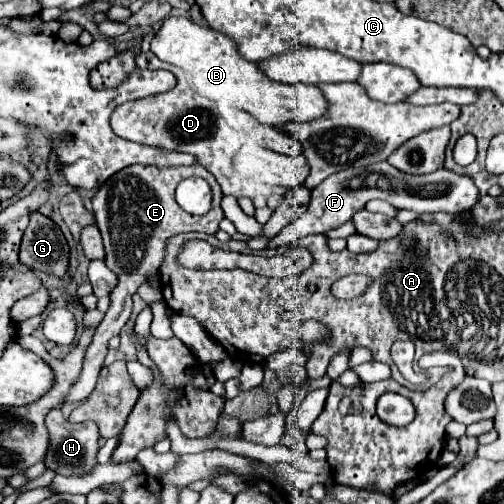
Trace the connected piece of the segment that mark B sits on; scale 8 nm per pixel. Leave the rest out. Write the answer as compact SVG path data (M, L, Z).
M168 17L162 29L152 39L150 49L160 61L168 61L184 69L194 79L194 87L200 95L206 95L214 101L226 101L242 111L248 111L262 125L280 127L290 121L306 123L312 119L320 119L328 111L328 101L324 99L324 93L314 85L290 85L268 79L260 71L258 63L252 63L238 53L230 37L210 27L200 27L186 17Z

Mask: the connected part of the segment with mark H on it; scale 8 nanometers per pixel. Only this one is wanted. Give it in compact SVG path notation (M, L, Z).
M52 409L46 415L46 429L50 433L50 445L44 457L46 469L52 469L58 475L64 477L82 477L86 473L92 473L92 469L98 465L98 449L100 449L100 433L94 423L80 423L74 425L64 419L60 409Z

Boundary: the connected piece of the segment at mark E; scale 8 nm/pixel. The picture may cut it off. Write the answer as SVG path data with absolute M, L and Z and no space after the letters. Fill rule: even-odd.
M198 163L190 167L166 167L166 169L152 167L152 165L130 165L124 171L118 171L116 175L112 175L112 179L108 179L96 191L94 201L92 201L96 227L100 229L102 239L104 239L106 267L118 275L118 285L110 293L112 305L106 311L102 323L96 329L92 343L88 345L84 353L80 377L72 383L64 403L84 401L92 393L98 373L102 369L106 351L108 351L108 341L110 337L118 335L122 327L128 323L130 313L132 313L132 295L136 293L140 283L146 281L144 275L160 269L160 263L164 261L164 255L166 255L168 239L178 233L188 233L188 231L198 231L198 233L208 233L208 235L214 235L218 231L218 223L224 217L220 209L220 199L222 199L220 185ZM186 177L202 177L212 187L212 209L206 215L190 215L182 211L182 207L176 203L174 189Z

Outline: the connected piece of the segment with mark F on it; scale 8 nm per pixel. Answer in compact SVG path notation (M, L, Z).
M374 163L360 169L346 169L336 175L324 179L318 187L312 189L312 199L306 213L298 215L292 223L288 223L270 243L268 249L278 249L282 245L294 245L298 239L314 233L326 233L334 227L344 225L352 219L352 215L366 207L368 201L382 199L394 205L396 209L410 209L418 215L422 213L468 213L480 199L480 191L474 185L472 177L458 175L454 171L438 169L428 175L406 175L390 163Z

